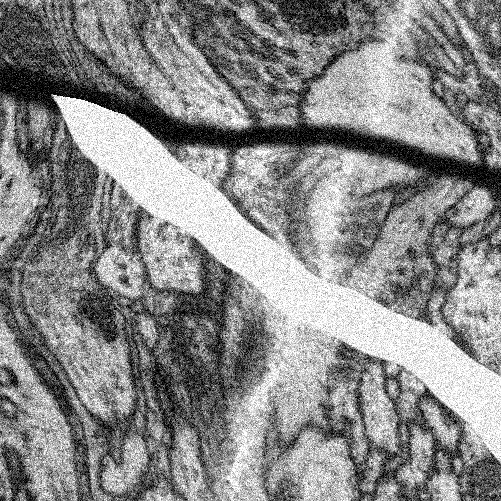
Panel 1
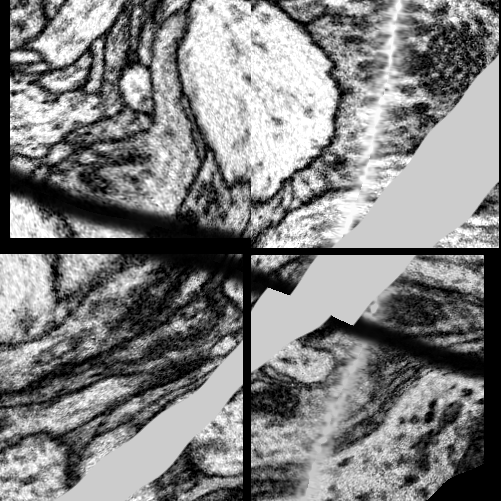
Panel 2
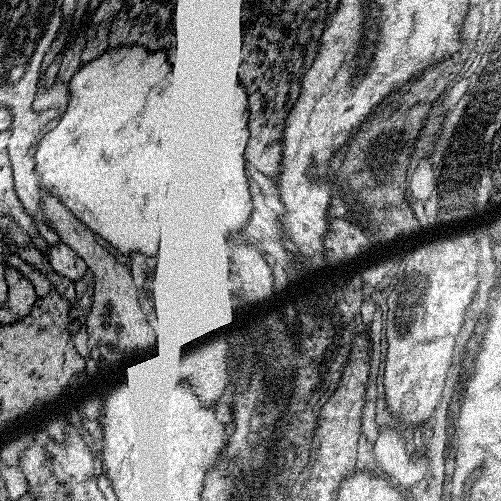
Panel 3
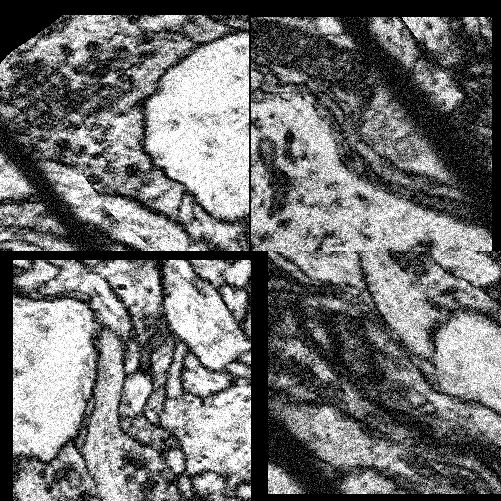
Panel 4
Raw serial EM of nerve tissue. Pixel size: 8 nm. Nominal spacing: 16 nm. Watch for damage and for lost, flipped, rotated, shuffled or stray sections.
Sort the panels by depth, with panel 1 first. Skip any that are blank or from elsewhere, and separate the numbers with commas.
1, 2, 4, 3

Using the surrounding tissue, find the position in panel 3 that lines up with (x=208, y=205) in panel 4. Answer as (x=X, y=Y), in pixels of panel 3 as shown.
(x=243, y=192)

